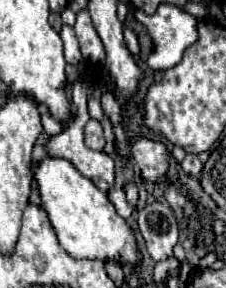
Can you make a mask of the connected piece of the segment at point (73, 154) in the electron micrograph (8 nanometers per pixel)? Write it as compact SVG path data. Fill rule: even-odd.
M81 83L73 85L73 105L75 105L75 111L77 111L77 119L73 121L73 125L69 125L67 129L63 129L59 135L55 135L55 137L49 139L47 153L53 155L53 157L69 159L77 167L77 171L81 175L85 175L87 179L91 179L97 189L101 189L103 193L107 193L115 185L115 161L109 155L105 155L101 151L93 151L93 149L89 149L83 143L83 127L89 121L89 113L87 113L87 87L83 87Z

